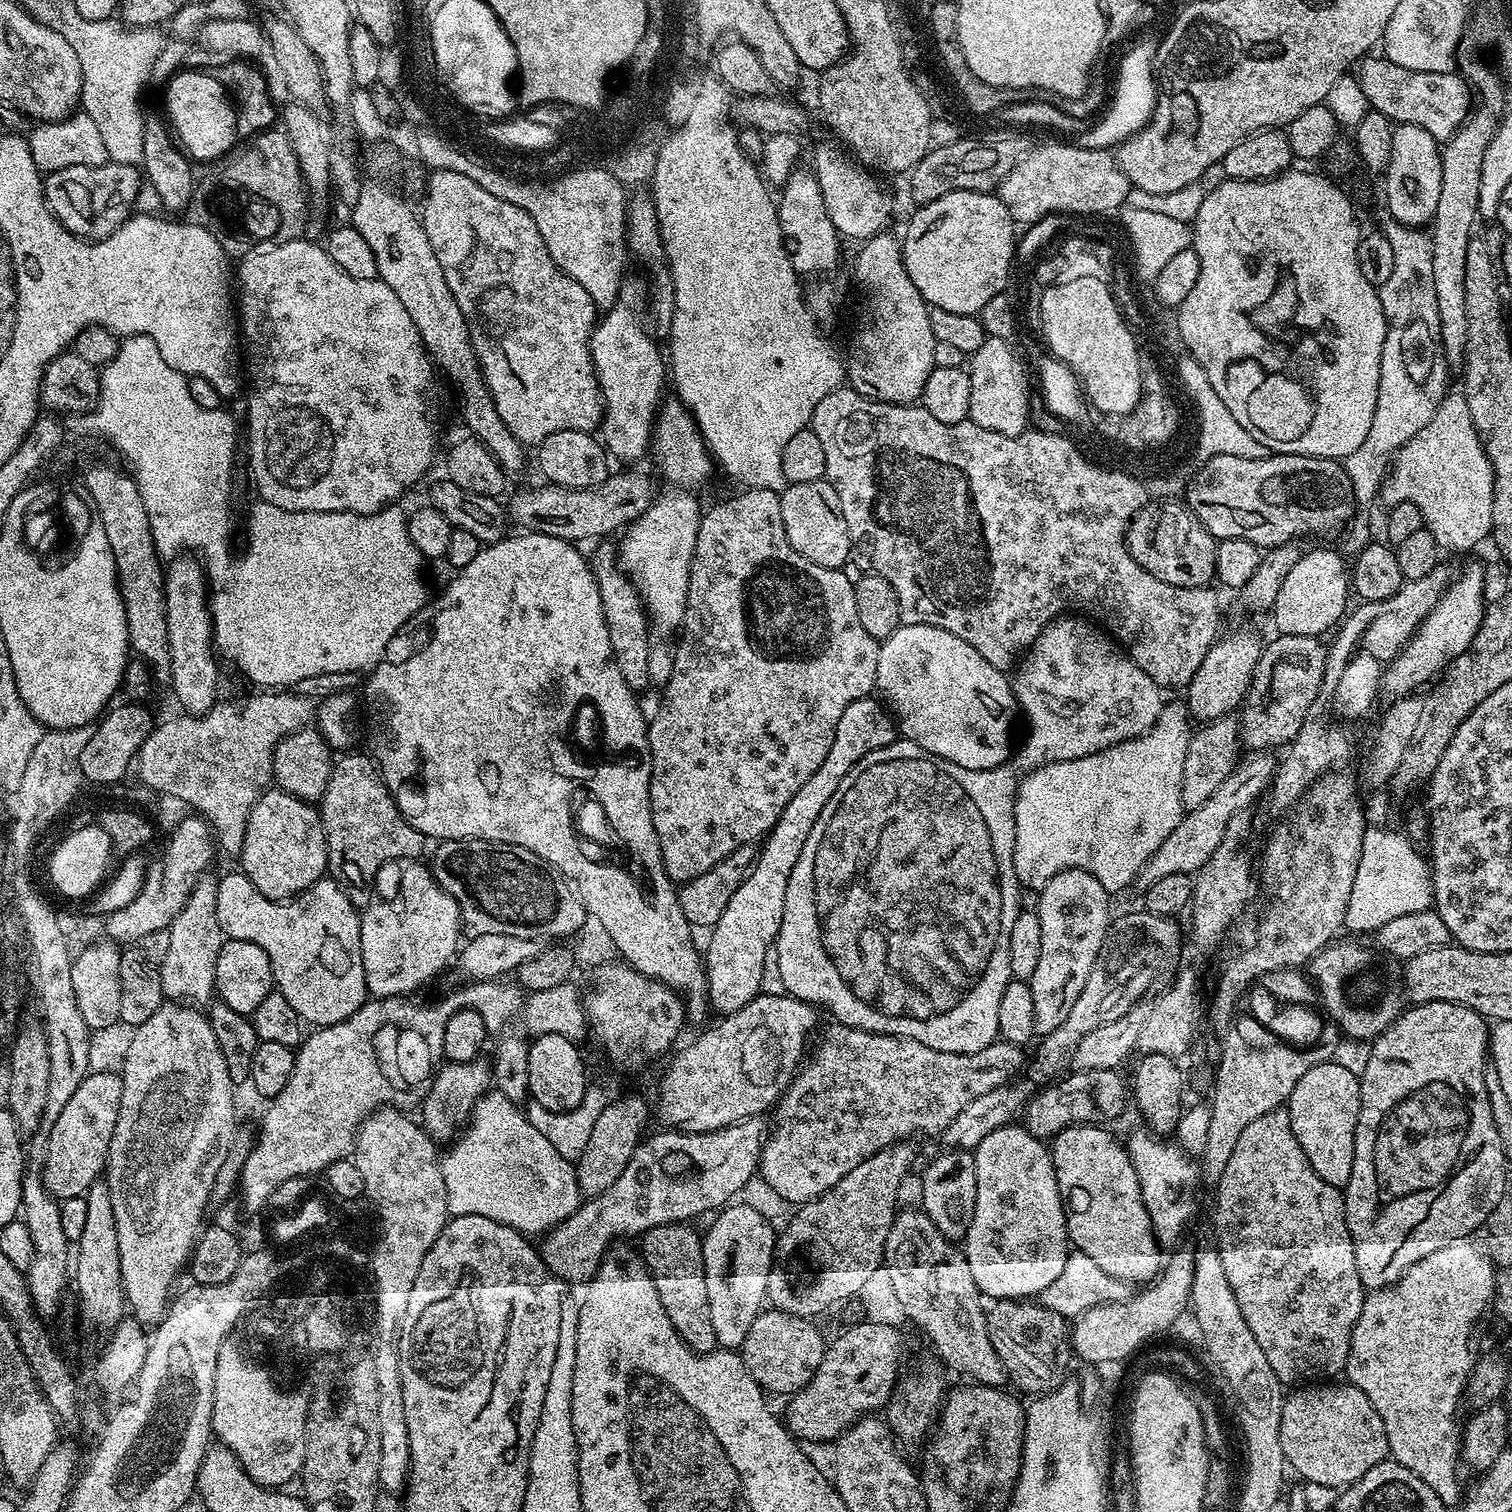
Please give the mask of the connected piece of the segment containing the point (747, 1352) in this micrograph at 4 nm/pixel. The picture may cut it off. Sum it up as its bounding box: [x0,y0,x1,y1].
[738,1307,826,1398]

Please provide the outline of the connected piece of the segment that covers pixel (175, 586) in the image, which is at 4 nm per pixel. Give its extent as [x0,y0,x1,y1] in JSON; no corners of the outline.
[165,557,218,715]

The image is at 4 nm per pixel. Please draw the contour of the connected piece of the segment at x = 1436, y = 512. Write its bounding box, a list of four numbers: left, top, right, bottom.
[1379,391,1493,551]

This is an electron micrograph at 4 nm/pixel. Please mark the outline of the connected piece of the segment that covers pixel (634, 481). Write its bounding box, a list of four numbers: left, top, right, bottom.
[507,470,656,542]

